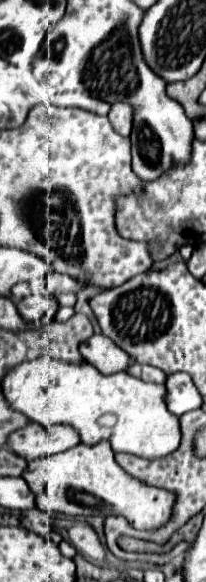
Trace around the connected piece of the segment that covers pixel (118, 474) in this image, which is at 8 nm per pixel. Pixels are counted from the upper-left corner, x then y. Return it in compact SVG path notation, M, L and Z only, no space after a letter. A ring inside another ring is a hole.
M100 441L98 445L76 445L64 453L58 455L48 455L42 459L34 459L28 463L26 473L22 475L26 479L26 483L30 485L30 489L36 493L38 497L38 507L52 513L66 513L66 515L100 515L100 517L110 517L110 515L120 515L126 517L126 521L134 527L134 529L142 529L142 531L150 531L150 529L160 529L162 525L166 525L166 521L170 521L172 513L174 513L174 493L170 493L168 489L152 489L152 485L144 485L144 481L138 481L136 477L130 477L130 473L126 473L114 459L114 451L108 445L108 441ZM84 497L96 497L100 501L100 507L90 507L84 503Z

